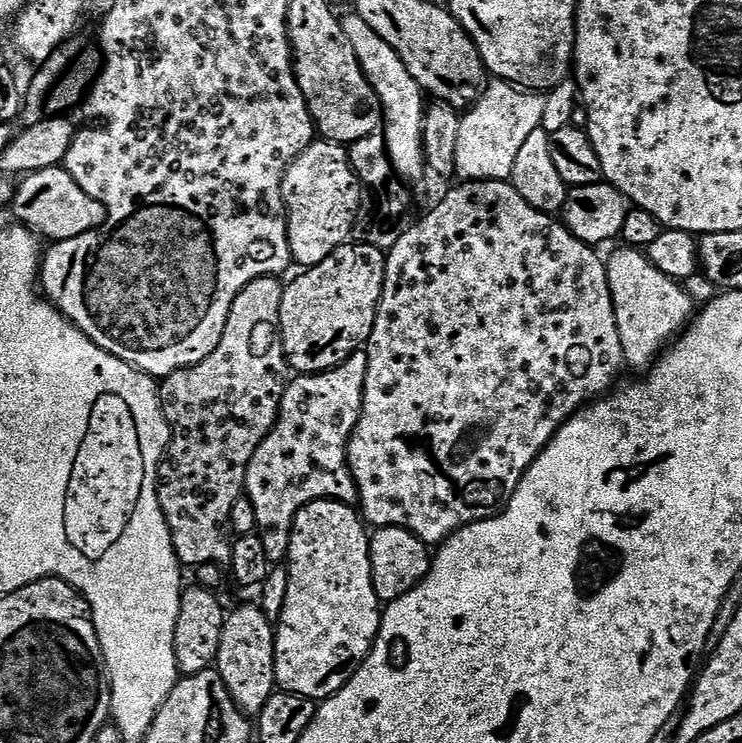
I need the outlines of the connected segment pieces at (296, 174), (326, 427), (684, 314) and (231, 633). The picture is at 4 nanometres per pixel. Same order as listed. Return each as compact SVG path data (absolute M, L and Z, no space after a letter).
M323 138L313 139L312 144L306 150L302 150L302 154L298 154L298 158L294 158L294 162L286 170L286 174L282 178L282 186L280 187L280 197L284 203L284 215L288 217L288 241L290 242L290 250L292 251L293 261L301 269L308 269L314 266L318 266L324 259L329 258L330 254L333 254L339 247L349 243L350 237L348 236L352 232L352 227L356 224L356 211L360 208L360 192L362 196L362 185L360 180L354 174L354 170L350 166L348 161L348 149L345 145L334 144L331 140L325 140Z
M361 350L329 372L297 375L284 391L280 413L272 432L260 443L258 450L254 450L254 458L250 458L250 466L244 479L244 492L254 506L256 532L272 562L280 562L287 557L294 518L298 510L302 510L302 506L315 500L337 500L350 505L359 501L356 479L352 477L348 465L348 443L362 410L367 369L368 354L367 351Z
M620 246L612 257L607 257L606 267L625 365L647 370L688 327L694 316L694 303L687 290L658 270L639 248Z
M244 604L224 617L222 642L218 646L215 671L230 690L234 702L245 714L258 714L267 700L277 691L276 682L276 633L263 607Z

